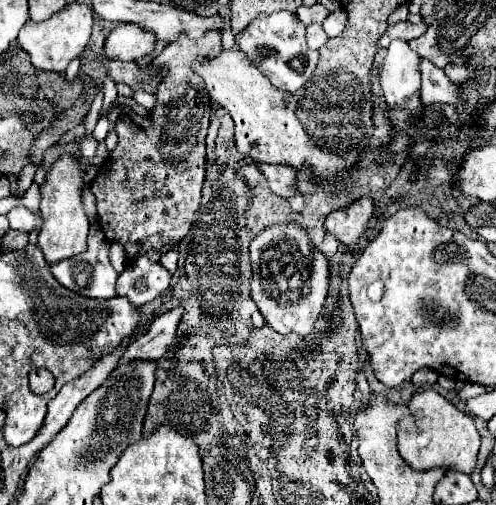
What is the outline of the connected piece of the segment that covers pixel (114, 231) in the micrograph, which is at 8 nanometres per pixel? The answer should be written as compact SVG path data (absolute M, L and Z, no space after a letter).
M209 30L205 32L205 36L201 36L201 40L191 40L187 38L187 34L179 34L179 38L171 44L165 46L165 50L153 60L157 62L157 66L169 66L165 78L161 80L161 86L157 90L157 106L155 110L151 112L151 126L141 130L141 128L131 128L127 122L117 122L117 136L119 136L119 142L117 142L117 148L111 152L109 160L103 164L103 168L99 168L95 180L91 182L91 192L95 194L97 198L97 216L99 216L99 226L103 230L103 234L107 236L107 240L111 242L119 242L125 246L125 252L127 252L127 260L129 264L133 264L137 258L141 256L147 256L149 260L159 260L165 252L169 252L171 248L175 248L181 238L189 232L191 228L191 222L193 222L193 214L195 210L199 208L199 198L201 198L201 186L203 186L203 180L205 180L205 136L207 136L207 128L209 128L209 114L211 114L211 98L207 96L207 90L205 90L205 84L201 82L201 78L197 78L197 74L193 74L191 70L191 62L193 58L197 56L209 56L213 58L213 54L219 54L221 52L221 30Z

